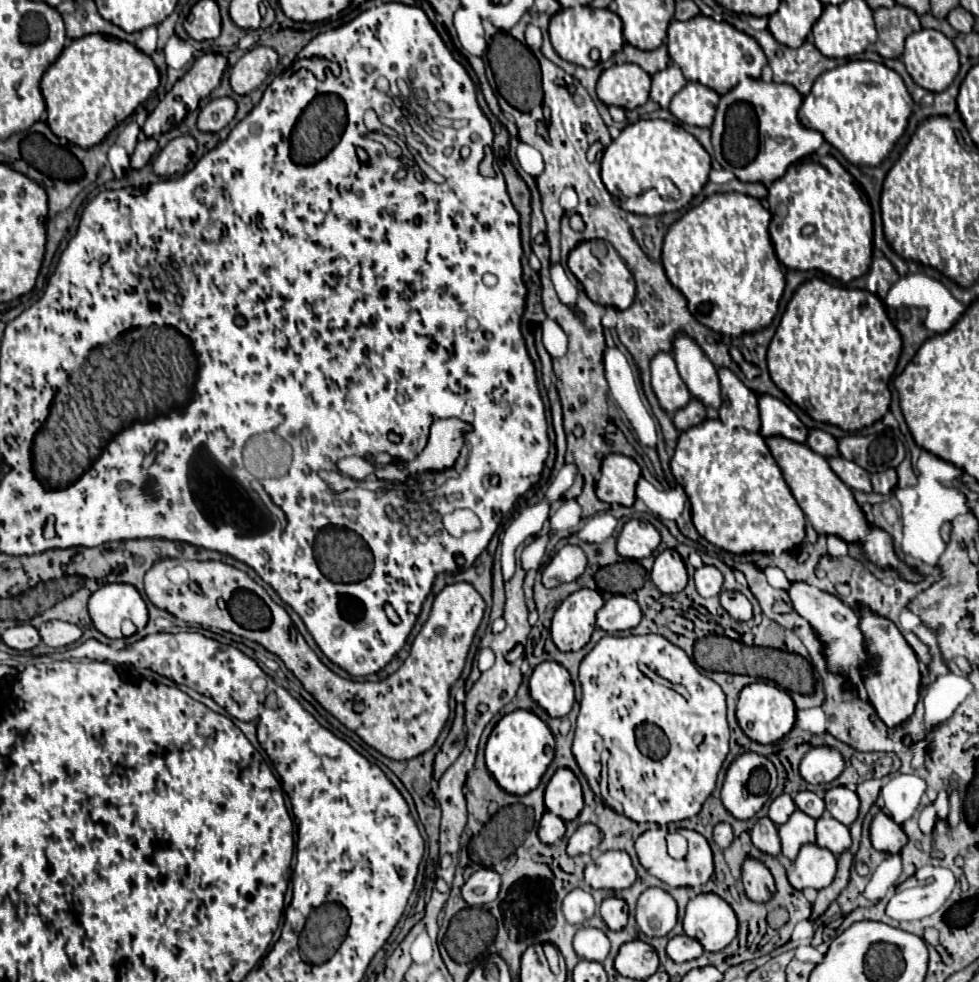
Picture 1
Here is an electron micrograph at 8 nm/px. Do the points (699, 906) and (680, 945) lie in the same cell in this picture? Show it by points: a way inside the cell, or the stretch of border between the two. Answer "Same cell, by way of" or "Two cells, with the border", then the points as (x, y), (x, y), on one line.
Two cells, with the border (684, 933), (698, 940), (706, 951)

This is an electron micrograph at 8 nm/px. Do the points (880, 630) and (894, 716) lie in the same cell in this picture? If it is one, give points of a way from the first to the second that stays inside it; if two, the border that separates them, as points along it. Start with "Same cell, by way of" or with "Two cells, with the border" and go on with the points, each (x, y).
Same cell, by way of (888, 673)

